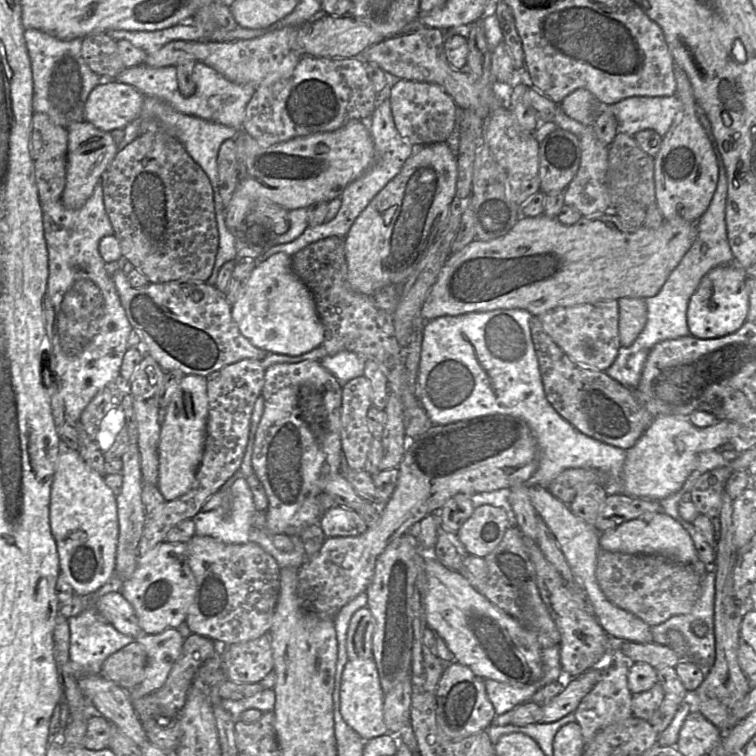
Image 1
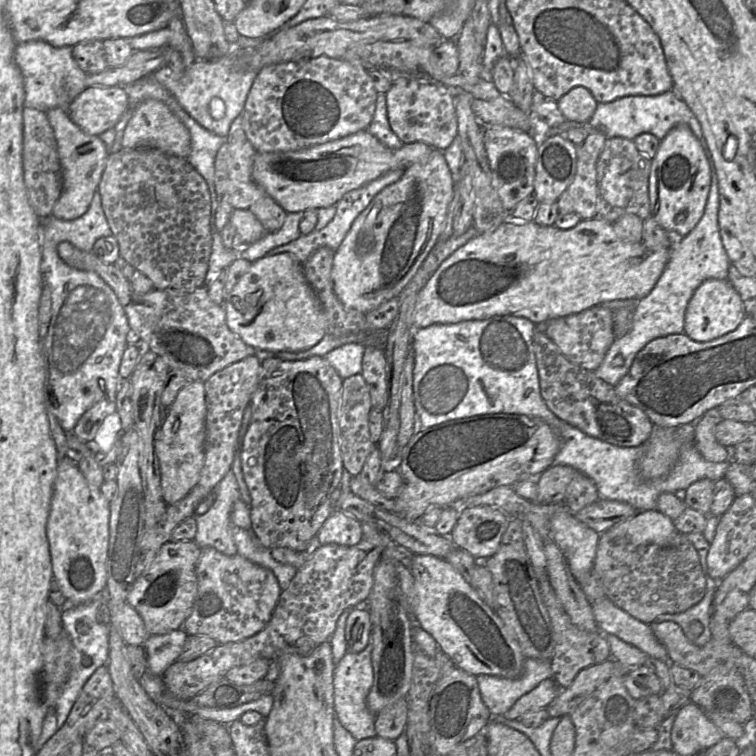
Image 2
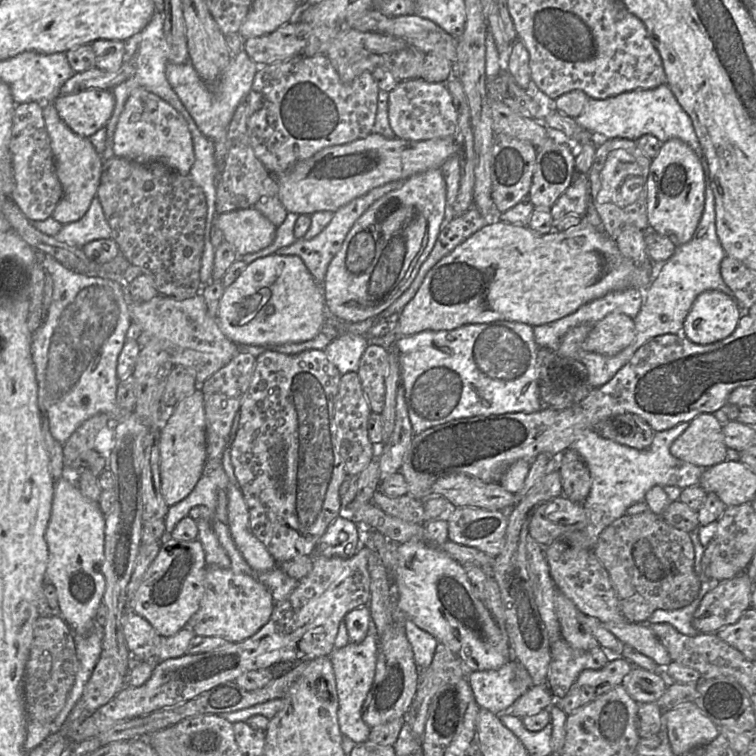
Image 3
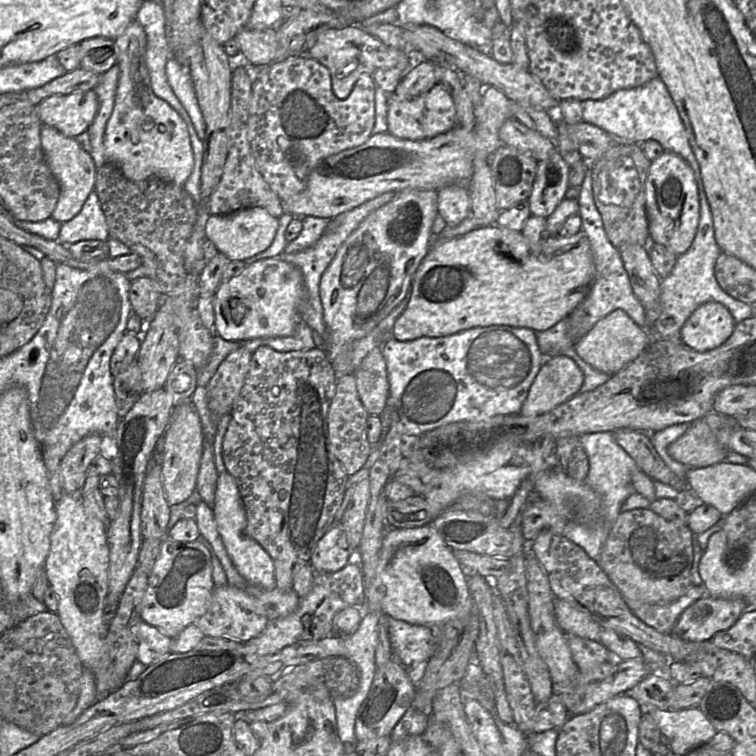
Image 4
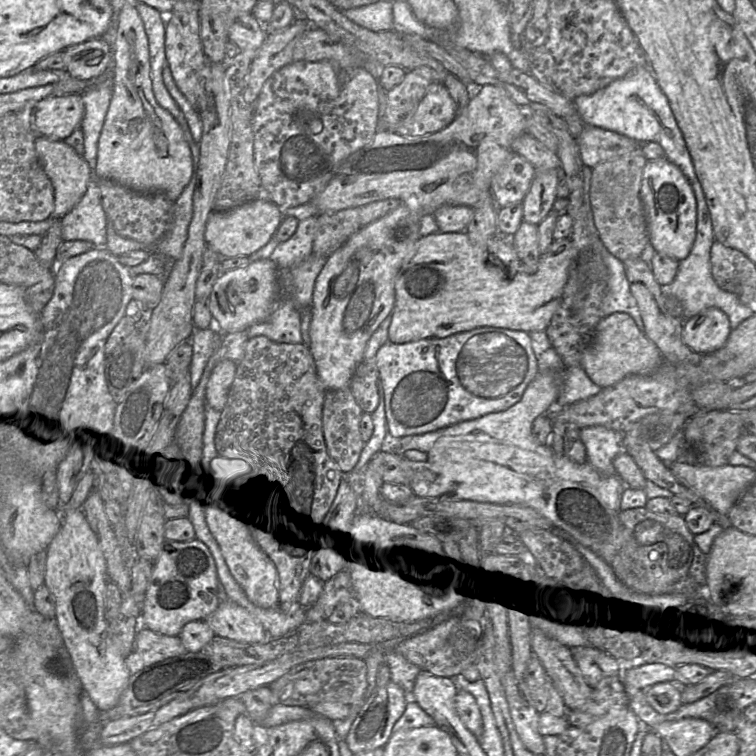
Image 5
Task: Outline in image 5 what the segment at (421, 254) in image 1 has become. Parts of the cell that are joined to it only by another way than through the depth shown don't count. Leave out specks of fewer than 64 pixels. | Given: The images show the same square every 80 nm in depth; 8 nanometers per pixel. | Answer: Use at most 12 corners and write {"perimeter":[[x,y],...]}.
{"perimeter":[[404,204],[328,257],[308,348],[326,391],[349,386],[391,315],[420,237]]}

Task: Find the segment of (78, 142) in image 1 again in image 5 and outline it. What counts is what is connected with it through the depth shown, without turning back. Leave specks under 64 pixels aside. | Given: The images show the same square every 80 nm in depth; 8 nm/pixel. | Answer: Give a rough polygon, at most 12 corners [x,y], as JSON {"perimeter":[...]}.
{"perimeter":[[64,140],[34,145],[53,185],[52,217],[78,204],[93,171]]}

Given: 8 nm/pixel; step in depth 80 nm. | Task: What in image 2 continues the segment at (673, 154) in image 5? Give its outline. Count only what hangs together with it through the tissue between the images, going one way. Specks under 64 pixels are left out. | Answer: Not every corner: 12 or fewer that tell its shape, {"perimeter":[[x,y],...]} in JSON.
{"perimeter":[[671,90],[598,103],[587,122],[533,131],[539,146],[573,128],[607,139],[650,133],[661,141],[680,124],[707,147],[698,119]]}

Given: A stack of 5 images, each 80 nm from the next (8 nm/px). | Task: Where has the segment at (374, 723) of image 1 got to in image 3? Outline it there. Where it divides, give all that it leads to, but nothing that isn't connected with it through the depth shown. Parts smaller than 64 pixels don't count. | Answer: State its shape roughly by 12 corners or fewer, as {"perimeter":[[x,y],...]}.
{"perimeter":[[378,636],[330,654],[342,736],[369,739],[362,706],[372,687]]}

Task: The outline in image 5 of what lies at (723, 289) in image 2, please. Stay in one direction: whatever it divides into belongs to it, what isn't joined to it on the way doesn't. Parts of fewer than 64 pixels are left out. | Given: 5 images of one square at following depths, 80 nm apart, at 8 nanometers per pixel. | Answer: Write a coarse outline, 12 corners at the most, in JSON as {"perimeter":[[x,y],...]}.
{"perimeter":[[711,307],[683,323],[682,341],[713,353],[731,333],[728,316]]}

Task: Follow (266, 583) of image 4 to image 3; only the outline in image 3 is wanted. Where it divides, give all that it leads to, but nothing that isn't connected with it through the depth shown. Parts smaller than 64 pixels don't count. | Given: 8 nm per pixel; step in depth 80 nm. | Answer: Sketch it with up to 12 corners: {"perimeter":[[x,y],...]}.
{"perimeter":[[229,481],[228,526],[248,565],[267,571],[277,564],[252,533],[239,485]]}

